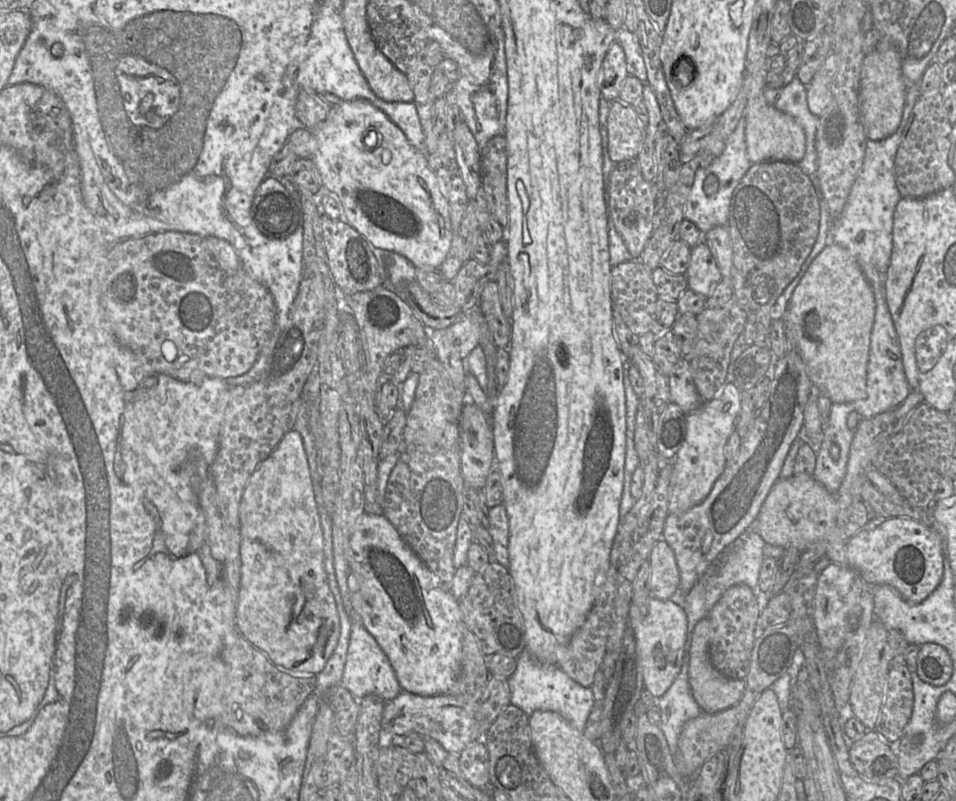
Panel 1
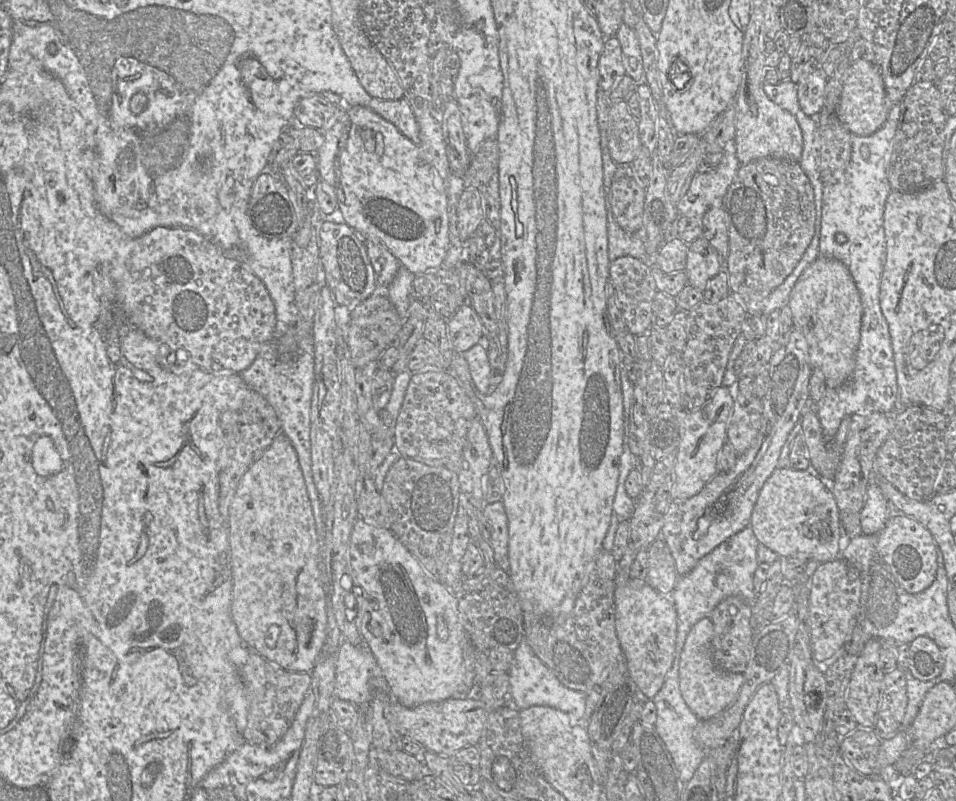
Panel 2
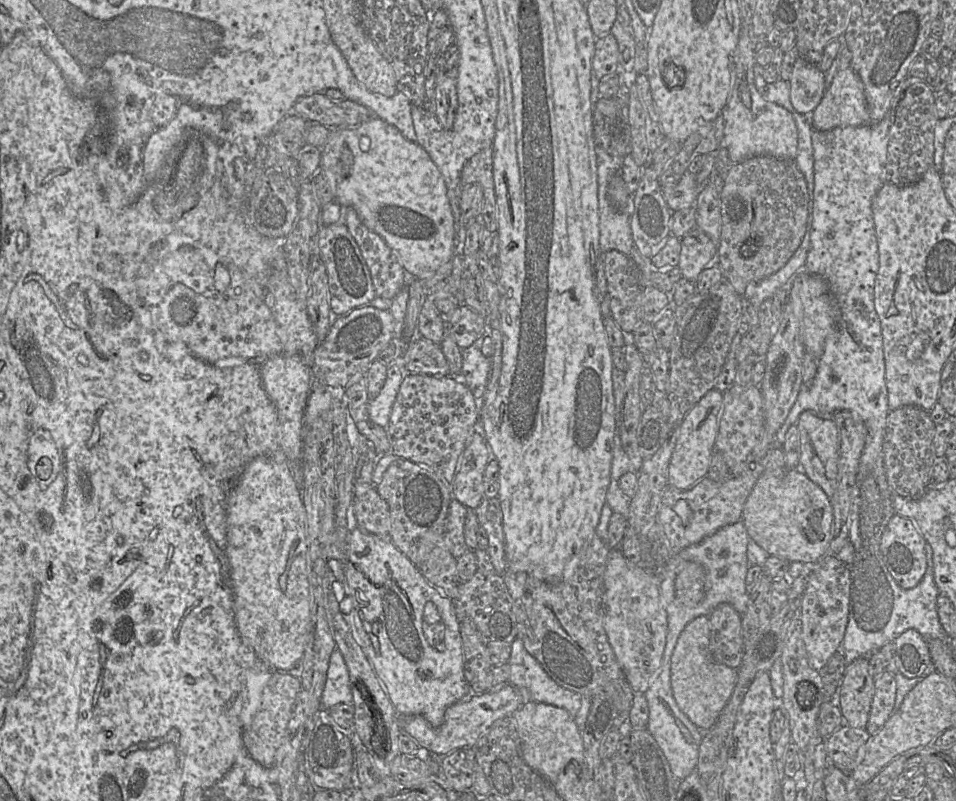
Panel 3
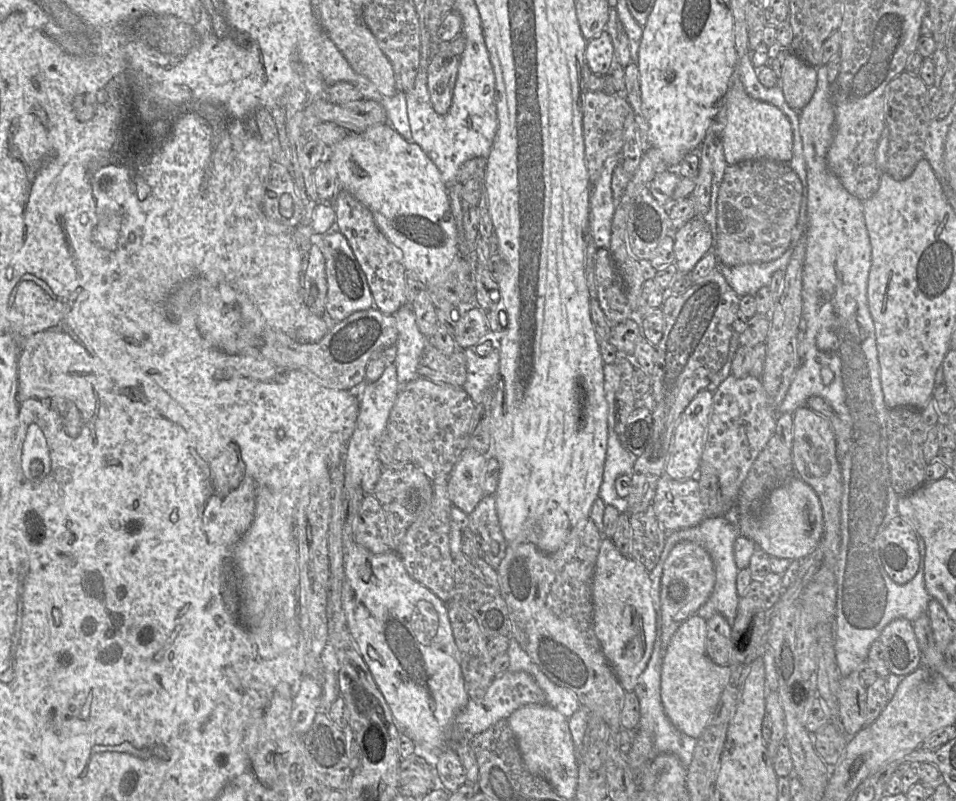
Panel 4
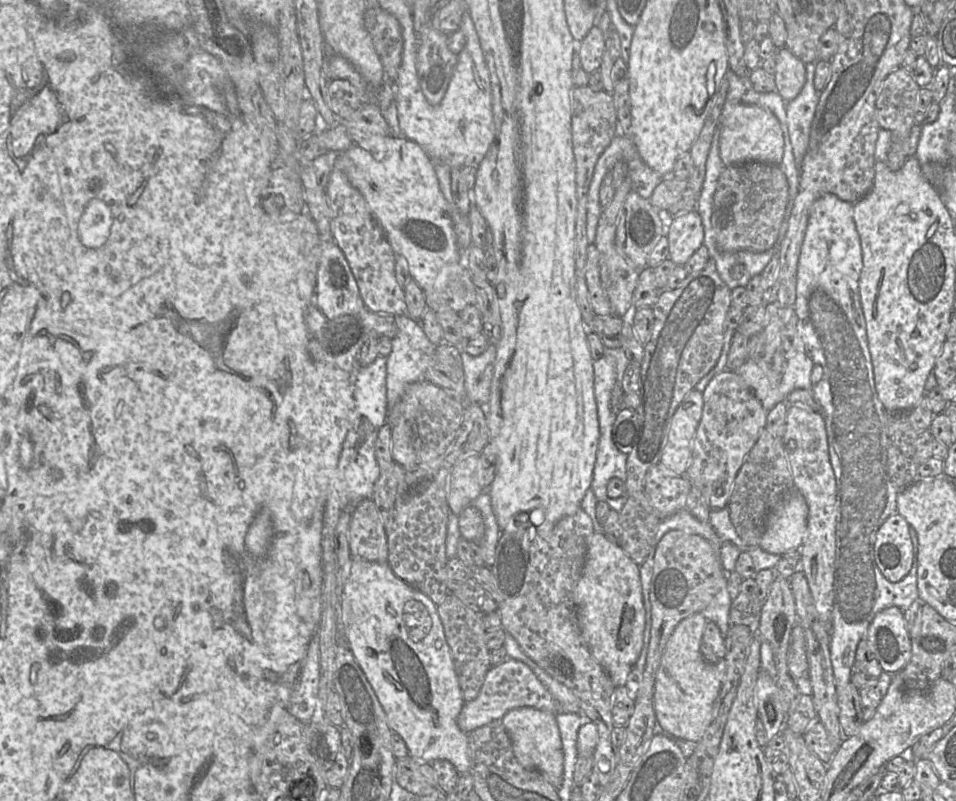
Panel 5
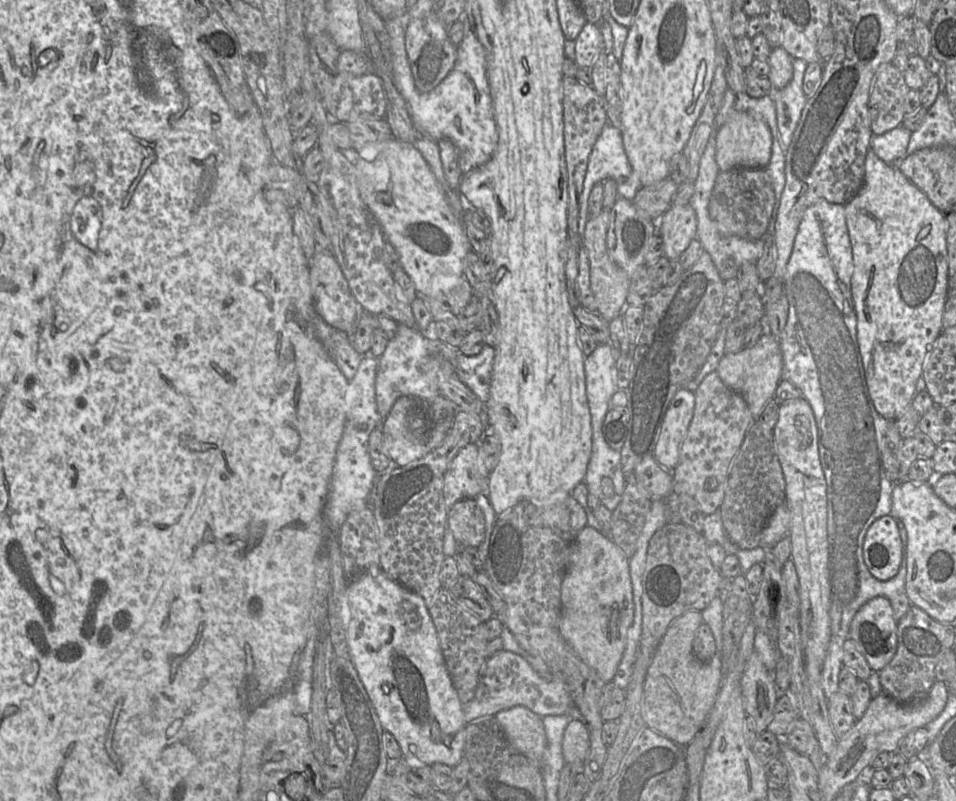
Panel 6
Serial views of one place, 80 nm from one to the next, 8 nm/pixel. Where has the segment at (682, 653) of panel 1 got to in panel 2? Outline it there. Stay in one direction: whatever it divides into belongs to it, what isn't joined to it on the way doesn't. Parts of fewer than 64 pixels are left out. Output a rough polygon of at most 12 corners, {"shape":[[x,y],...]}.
{"shape":[[616,585],[615,629],[628,671],[652,699],[675,658],[669,596]]}

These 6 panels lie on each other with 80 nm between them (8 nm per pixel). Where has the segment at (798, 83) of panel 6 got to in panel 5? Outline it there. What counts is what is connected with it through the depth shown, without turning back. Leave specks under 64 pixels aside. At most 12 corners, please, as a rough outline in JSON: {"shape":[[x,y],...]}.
{"shape":[[806,84],[786,105],[788,136],[795,163],[802,161],[820,92]]}

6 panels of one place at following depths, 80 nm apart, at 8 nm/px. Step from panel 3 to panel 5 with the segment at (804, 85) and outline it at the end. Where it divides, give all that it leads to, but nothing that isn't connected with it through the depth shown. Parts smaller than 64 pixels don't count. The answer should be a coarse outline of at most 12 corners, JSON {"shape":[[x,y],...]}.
{"shape":[[786,47],[775,56],[775,90],[792,101],[807,65]]}

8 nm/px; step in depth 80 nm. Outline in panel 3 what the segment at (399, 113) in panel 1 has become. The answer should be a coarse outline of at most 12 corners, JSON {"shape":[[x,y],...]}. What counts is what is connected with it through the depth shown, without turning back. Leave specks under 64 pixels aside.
{"shape":[[397,91],[391,97],[362,100],[380,119],[416,142],[412,104]]}

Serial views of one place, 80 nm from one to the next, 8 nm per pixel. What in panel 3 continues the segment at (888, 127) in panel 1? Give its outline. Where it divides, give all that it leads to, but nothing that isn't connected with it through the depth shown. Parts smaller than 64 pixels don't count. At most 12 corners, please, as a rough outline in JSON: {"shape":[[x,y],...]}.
{"shape":[[839,72],[811,114],[814,129],[869,123],[864,87]]}

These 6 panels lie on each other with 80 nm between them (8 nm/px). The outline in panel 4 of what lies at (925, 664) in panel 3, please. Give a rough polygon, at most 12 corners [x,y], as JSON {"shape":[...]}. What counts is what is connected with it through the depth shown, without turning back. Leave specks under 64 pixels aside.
{"shape":[[898,618],[877,638],[879,656],[892,674],[922,665],[912,622]]}

